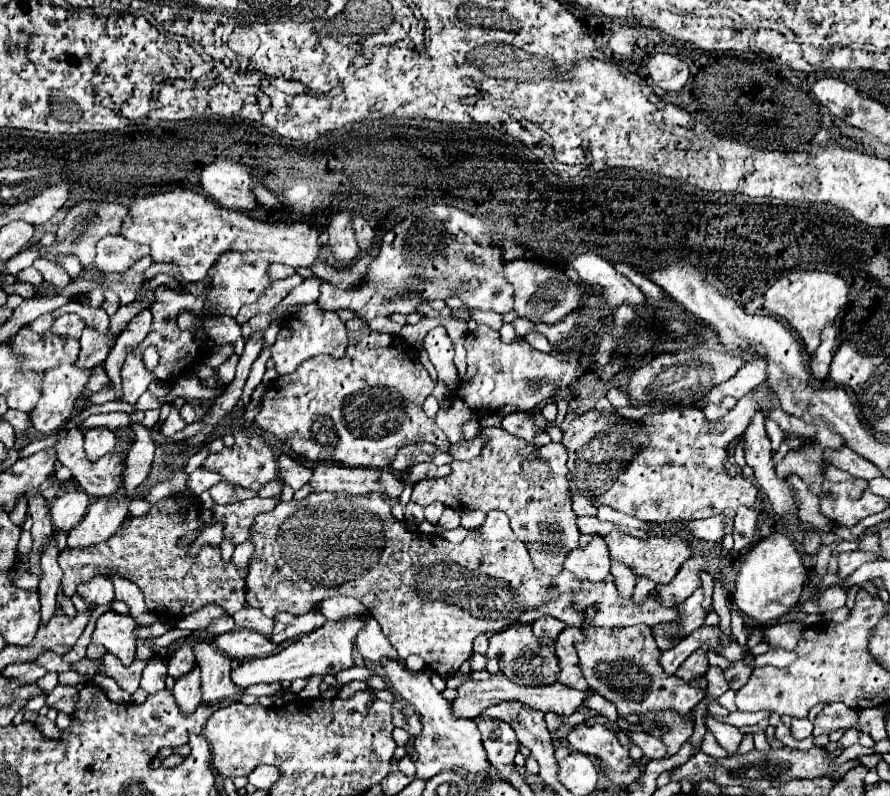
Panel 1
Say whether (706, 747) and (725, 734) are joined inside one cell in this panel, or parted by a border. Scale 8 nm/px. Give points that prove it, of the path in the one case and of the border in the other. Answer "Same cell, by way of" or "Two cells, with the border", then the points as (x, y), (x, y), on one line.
Two cells, with the border (708, 730), (714, 735), (718, 744), (731, 756)

